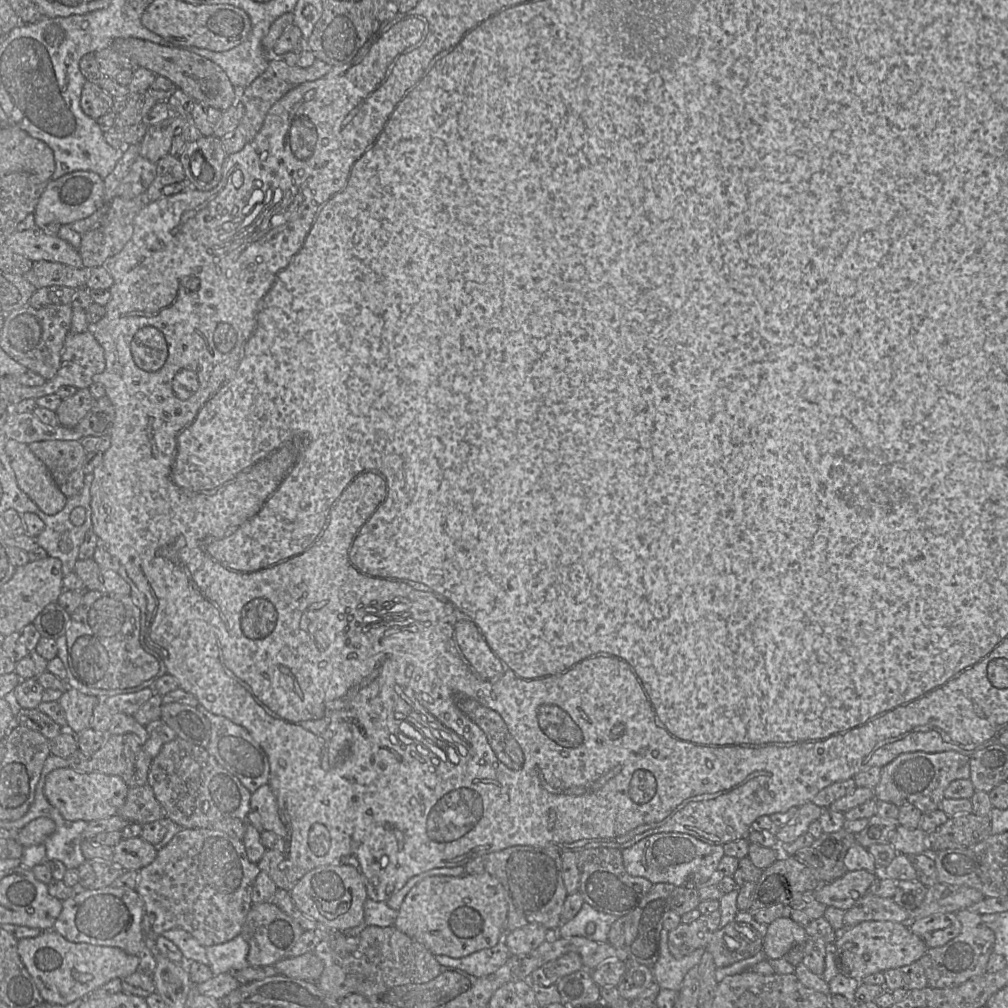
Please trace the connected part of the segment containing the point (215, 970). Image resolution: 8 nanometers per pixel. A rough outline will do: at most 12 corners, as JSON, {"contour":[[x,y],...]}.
{"contour":[[241,934],[206,947],[213,975],[247,968],[250,946]]}

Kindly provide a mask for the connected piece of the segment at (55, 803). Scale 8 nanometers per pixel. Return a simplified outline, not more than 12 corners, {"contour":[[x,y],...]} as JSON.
{"contour":[[58,768],[48,802],[69,821],[119,815],[130,787],[117,775]]}

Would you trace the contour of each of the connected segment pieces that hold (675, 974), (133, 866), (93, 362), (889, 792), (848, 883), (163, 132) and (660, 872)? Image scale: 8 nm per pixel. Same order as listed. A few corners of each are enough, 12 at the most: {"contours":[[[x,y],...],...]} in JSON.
{"contours":[[[669,931],[660,934],[659,958],[651,967],[661,988],[679,992],[685,975],[706,950],[676,958],[669,951]],[[142,837],[122,839],[112,862],[140,871],[159,848]],[[91,330],[68,332],[61,367],[42,386],[19,385],[10,406],[89,388],[105,370],[104,350]],[[956,751],[900,754],[882,767],[877,801],[937,810],[970,778]],[[847,871],[816,890],[827,907],[846,911],[868,893],[878,875]],[[170,115],[148,126],[140,156],[157,163],[169,154],[189,117]],[[656,833],[621,852],[632,876],[714,883],[723,845]]]}

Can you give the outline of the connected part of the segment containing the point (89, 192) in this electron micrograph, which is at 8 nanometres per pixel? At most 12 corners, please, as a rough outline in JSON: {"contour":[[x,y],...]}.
{"contour":[[78,170],[51,179],[35,225],[70,225],[102,207],[104,180]]}

